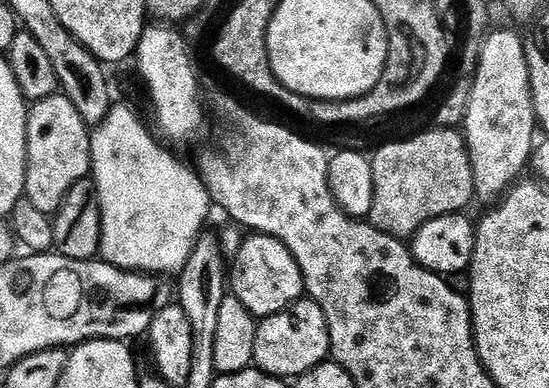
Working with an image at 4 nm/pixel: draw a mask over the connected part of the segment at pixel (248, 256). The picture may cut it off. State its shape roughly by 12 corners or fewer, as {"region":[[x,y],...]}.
{"region":[[252,233],[230,265],[230,289],[257,319],[305,296],[281,241]]}

